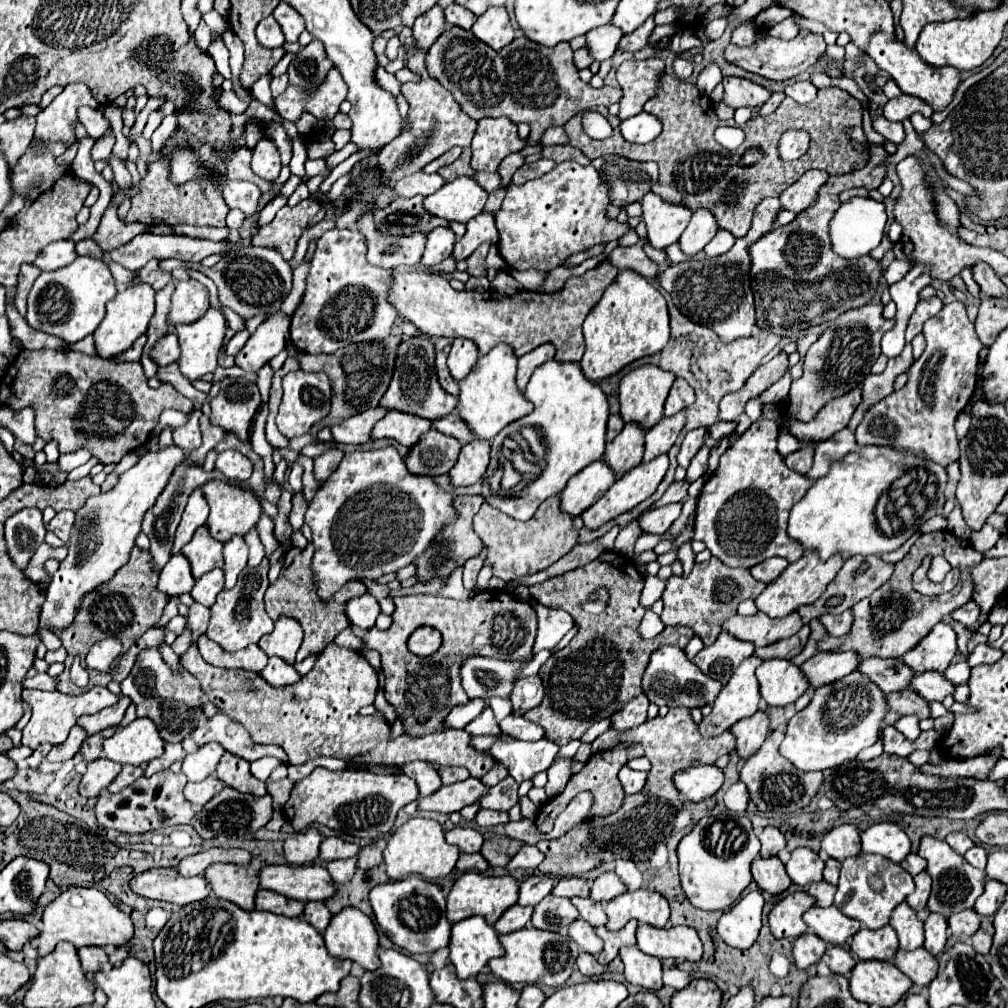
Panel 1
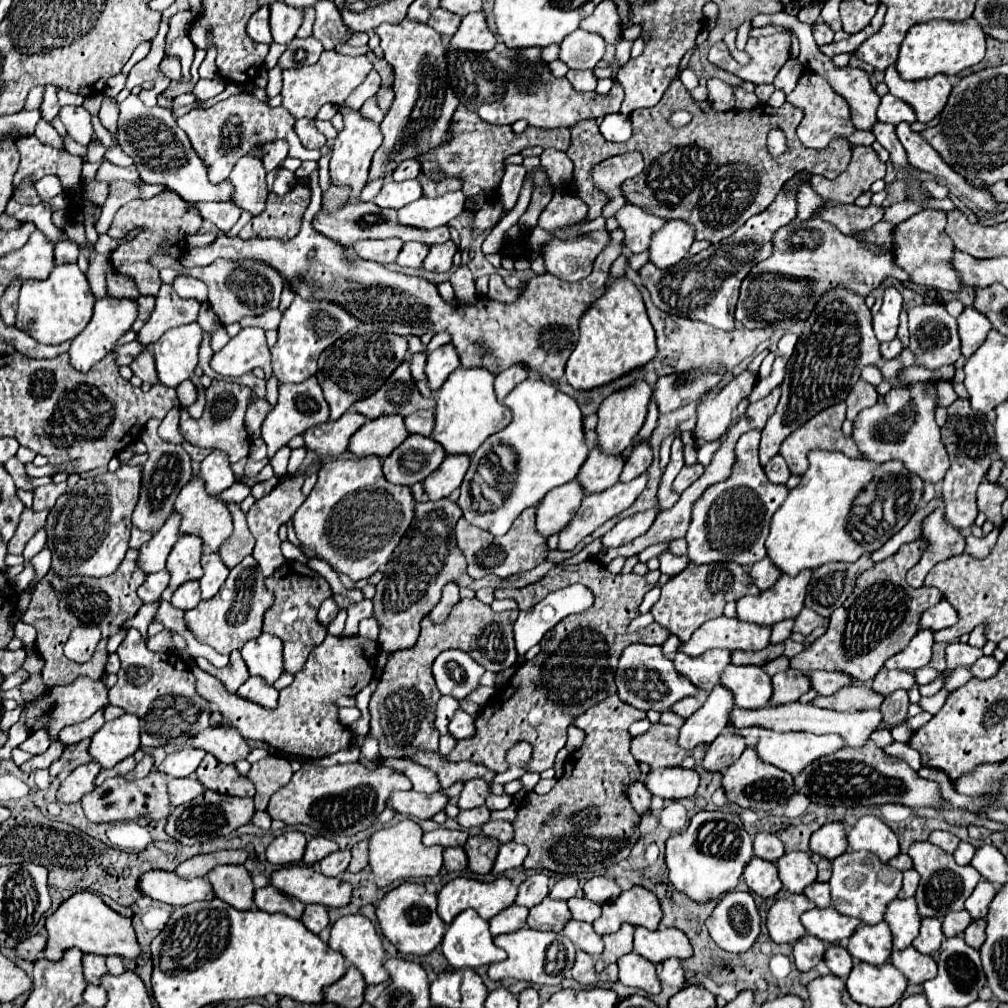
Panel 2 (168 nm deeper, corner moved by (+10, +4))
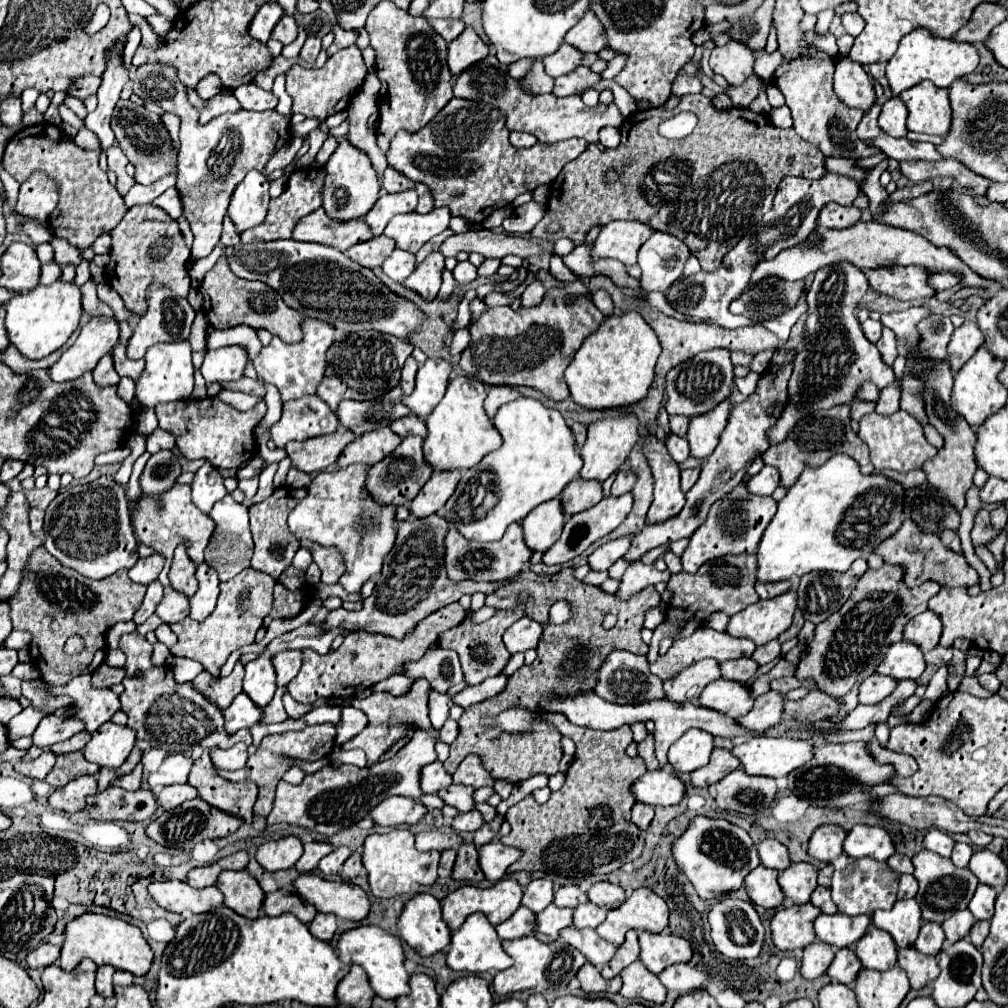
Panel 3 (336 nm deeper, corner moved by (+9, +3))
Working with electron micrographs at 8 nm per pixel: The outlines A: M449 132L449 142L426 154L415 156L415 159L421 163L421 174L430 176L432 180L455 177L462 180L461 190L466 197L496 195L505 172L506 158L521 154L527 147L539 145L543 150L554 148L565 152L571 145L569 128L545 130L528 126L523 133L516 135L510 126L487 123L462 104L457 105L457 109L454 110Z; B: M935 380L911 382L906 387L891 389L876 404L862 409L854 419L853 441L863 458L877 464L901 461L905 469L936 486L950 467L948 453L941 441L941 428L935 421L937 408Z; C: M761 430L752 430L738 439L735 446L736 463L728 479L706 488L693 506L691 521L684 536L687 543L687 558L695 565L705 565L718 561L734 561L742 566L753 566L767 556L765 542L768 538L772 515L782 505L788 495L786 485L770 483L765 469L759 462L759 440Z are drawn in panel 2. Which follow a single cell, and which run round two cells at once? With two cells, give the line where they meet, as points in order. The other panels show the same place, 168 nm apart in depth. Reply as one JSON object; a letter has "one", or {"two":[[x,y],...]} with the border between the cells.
{"A":"one","B":"one","C":"one"}

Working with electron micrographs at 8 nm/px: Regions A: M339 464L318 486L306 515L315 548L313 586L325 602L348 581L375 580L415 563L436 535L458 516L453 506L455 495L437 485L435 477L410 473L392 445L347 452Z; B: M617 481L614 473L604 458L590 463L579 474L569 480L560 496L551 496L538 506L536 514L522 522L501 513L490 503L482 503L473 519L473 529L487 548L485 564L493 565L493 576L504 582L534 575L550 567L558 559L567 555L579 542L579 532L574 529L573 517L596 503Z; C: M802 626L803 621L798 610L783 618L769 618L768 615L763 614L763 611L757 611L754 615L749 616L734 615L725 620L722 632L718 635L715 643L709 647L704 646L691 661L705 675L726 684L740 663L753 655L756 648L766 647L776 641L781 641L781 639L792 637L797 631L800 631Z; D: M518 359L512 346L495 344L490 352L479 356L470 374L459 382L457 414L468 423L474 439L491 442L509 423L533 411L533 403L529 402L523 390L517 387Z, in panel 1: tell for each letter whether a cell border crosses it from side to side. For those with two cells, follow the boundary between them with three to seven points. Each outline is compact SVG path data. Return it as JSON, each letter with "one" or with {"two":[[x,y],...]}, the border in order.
{"A":"one","B":{"two":[[560,496],[558,498],[559,507],[572,518]]},"C":{"two":[[722,631],[726,630],[737,638],[750,641],[756,647]]},"D":"one"}

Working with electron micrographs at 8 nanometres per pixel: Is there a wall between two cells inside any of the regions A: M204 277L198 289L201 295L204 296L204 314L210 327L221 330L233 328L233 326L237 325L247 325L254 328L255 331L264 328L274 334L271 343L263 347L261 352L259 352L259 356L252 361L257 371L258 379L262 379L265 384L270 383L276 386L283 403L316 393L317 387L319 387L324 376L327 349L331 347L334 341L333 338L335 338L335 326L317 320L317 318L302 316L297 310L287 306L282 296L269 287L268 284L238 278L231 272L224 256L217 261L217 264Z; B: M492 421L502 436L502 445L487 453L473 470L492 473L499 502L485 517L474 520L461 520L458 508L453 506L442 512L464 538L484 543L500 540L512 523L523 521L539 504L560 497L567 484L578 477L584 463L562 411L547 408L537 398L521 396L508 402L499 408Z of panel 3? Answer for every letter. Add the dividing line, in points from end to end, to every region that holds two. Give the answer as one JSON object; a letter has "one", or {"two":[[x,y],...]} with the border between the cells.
{"A":{"two":[[304,317],[299,322],[301,335],[297,340],[288,342],[279,335],[274,335]]},"B":"one"}

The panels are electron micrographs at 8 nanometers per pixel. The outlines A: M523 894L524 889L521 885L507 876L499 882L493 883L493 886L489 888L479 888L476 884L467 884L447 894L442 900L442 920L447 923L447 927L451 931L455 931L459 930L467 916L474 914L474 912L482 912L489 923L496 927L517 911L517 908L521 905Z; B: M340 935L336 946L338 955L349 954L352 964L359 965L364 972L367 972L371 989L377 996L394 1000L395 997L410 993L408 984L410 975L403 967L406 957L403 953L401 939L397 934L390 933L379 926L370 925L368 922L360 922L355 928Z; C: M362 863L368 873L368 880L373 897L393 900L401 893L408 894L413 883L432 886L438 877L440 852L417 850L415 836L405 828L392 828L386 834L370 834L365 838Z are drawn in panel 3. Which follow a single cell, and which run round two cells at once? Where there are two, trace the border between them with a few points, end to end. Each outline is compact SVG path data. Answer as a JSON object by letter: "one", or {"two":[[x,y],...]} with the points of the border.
{"A":"one","B":"one","C":"one"}

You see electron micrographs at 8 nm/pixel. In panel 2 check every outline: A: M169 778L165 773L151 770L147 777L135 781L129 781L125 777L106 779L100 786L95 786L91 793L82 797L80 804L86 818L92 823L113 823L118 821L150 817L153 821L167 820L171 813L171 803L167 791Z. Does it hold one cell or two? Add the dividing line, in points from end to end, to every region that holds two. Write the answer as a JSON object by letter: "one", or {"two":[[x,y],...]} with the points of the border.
{"A":"one"}

